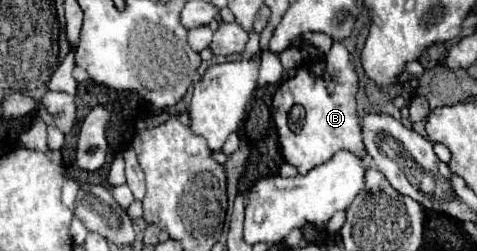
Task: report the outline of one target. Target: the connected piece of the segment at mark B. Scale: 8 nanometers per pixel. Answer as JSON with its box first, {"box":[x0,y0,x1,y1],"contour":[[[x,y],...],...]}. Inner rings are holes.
{"box":[273,43,367,175],"contour":[[[333,43],[331,51],[327,53],[329,69],[337,77],[337,87],[333,95],[325,89],[325,79],[315,79],[307,71],[307,67],[301,67],[297,75],[289,81],[285,81],[277,93],[273,95],[273,119],[279,133],[281,153],[287,163],[295,165],[301,175],[307,175],[313,167],[329,161],[337,151],[349,151],[357,155],[359,159],[365,159],[367,153],[363,149],[361,141],[361,127],[357,117],[357,105],[355,105],[355,93],[357,93],[357,71],[351,61],[349,51],[341,43]],[[293,105],[303,105],[307,111],[303,129],[299,133],[293,133],[287,127],[287,115]]]}

